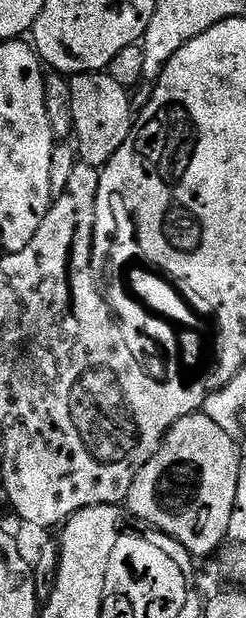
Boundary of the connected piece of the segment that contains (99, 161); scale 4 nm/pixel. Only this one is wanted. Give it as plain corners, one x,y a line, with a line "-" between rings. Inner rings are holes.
108,72
74,74
69,78
69,87
73,134
77,138
80,161
98,168
105,166
111,156
123,148
123,140
127,140
135,121
135,110
129,107
130,91
119,85

